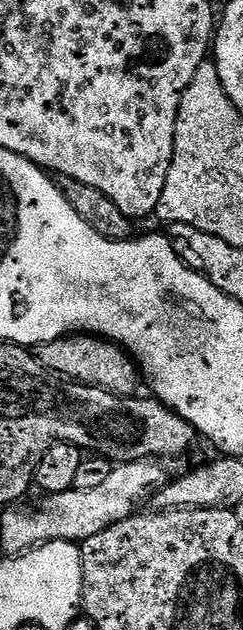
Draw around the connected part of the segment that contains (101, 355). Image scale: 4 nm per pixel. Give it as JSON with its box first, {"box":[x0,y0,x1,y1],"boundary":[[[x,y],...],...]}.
{"box":[36,334,144,398],"boundary":[[[72,334],[51,342],[43,342],[37,347],[36,357],[54,374],[68,378],[72,382],[82,382],[86,386],[104,388],[108,392],[119,394],[121,398],[137,398],[144,390],[144,375],[129,353],[117,342],[93,334]]]}

